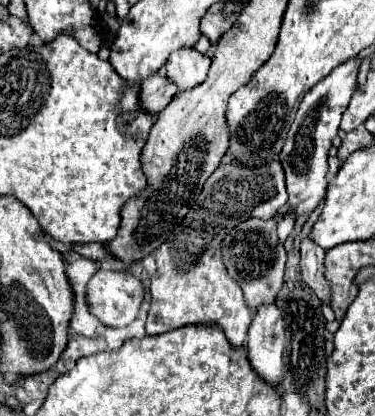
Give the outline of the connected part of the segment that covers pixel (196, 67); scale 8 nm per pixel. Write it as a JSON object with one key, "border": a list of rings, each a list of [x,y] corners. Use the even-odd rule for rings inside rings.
{"border":[[[181,47],[171,53],[165,63],[165,73],[179,85],[179,91],[199,85],[209,71],[211,57],[199,53],[195,47]]]}

